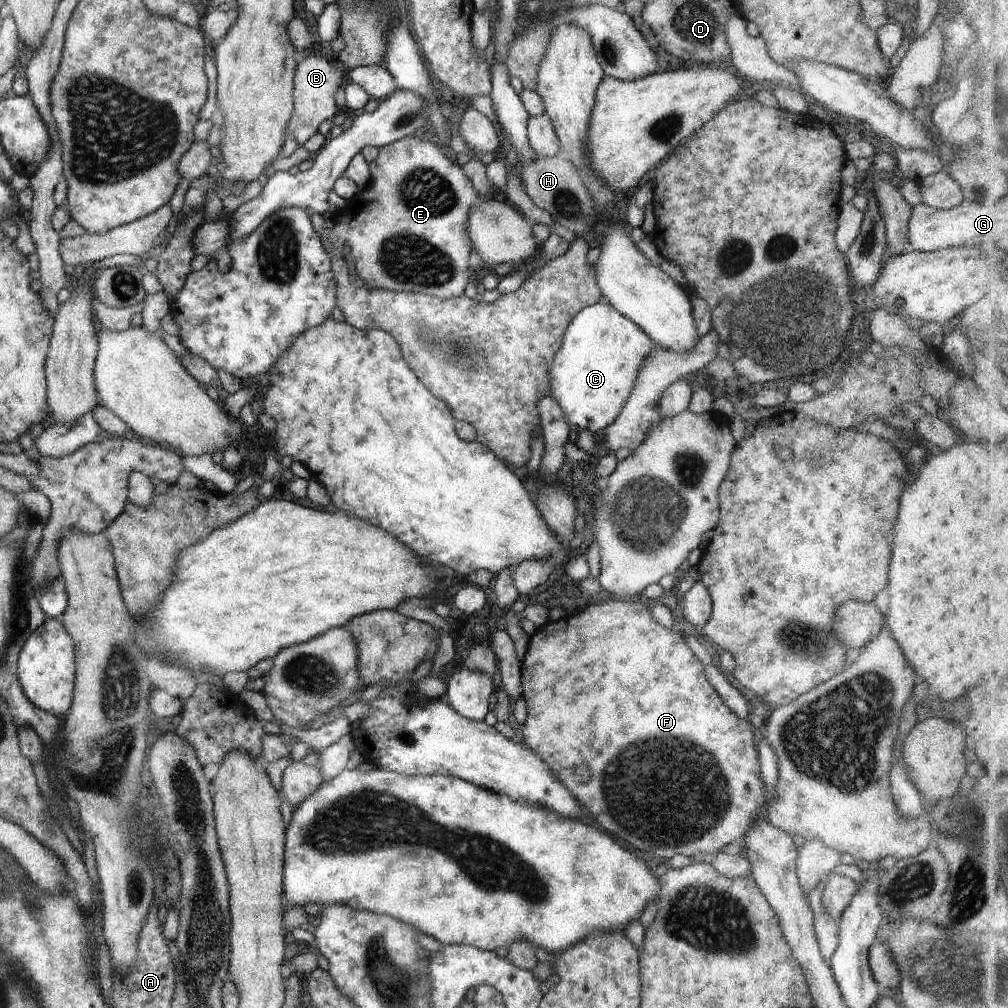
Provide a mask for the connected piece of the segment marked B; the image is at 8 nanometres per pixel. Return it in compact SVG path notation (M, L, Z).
M317 52L316 55L308 56L298 63L293 78L294 108L285 128L286 136L292 136L302 146L311 136L318 133L321 122L333 120L340 110L334 100L334 94L338 86L345 86L346 83L346 70L338 58L331 59L323 56L323 52Z

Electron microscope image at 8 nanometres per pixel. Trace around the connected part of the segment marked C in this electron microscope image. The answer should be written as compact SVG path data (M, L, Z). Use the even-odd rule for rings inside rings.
M606 300L579 310L564 333L549 374L551 396L567 418L569 428L579 428L579 432L582 429L591 430L597 434L612 424L632 392L645 357L655 350L655 346L653 340L635 322Z

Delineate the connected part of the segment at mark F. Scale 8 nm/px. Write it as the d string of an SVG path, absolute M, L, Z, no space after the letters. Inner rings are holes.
M606 597L606 603L587 606L579 615L563 617L559 621L550 621L537 627L530 637L528 652L521 662L521 683L523 697L527 706L527 717L523 722L523 737L526 746L533 750L552 769L555 777L572 793L583 807L588 808L594 818L610 834L632 844L638 850L644 850L652 856L666 860L684 854L693 857L696 854L714 854L730 842L741 842L744 831L756 818L764 815L764 806L769 797L767 788L761 779L758 751L756 750L757 733L747 719L738 718L724 704L720 695L708 682L705 669L700 659L690 650L682 635L655 622L649 612L649 603L615 600ZM584 765L591 769L588 783L580 782L573 775L576 766Z

